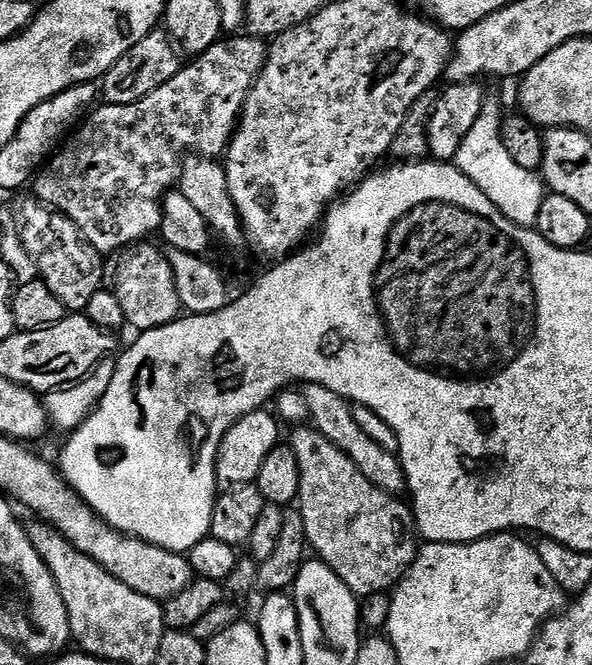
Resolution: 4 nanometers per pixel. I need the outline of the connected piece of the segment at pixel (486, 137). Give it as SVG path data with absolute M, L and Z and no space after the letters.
M492 98L485 99L482 114L478 114L478 122L474 122L470 134L466 134L466 142L462 142L462 150L458 150L454 161L456 167L502 210L510 222L523 228L535 228L538 222L538 210L542 210L542 202L546 195L546 185L539 175L530 170L522 170L502 142L502 126L505 113L500 112L500 104Z

